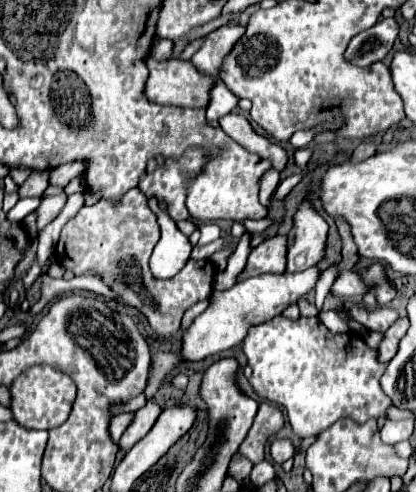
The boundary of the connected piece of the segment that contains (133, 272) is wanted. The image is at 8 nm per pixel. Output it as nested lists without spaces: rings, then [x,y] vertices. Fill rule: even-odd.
[[[132,189],[130,197],[124,197],[118,205],[100,199],[90,207],[82,207],[80,213],[62,229],[54,255],[58,263],[66,271],[72,271],[76,277],[88,271],[96,271],[100,279],[118,295],[118,299],[124,299],[124,303],[146,315],[154,333],[170,337],[178,333],[186,309],[198,301],[210,299],[216,267],[210,261],[192,259],[176,277],[156,279],[148,269],[148,259],[154,245],[158,243],[158,237],[158,219],[148,207],[146,195],[142,195],[138,189]]]

